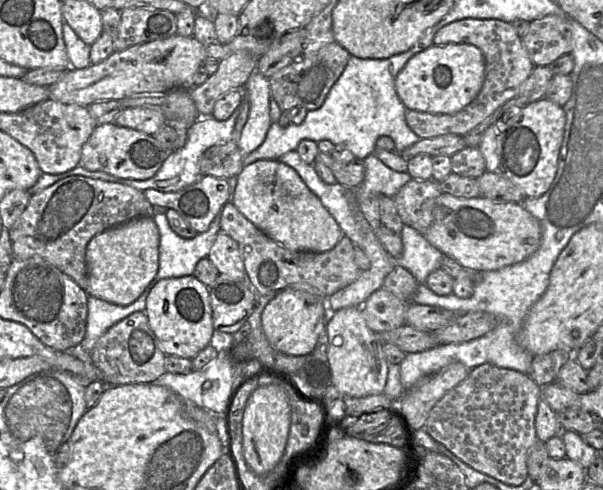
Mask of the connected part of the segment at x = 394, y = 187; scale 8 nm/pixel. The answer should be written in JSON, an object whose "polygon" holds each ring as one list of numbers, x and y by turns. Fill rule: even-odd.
{"polygon":[[374,155,363,160,365,178,359,189,362,191,393,198,412,178,407,172,396,172,387,167]]}

